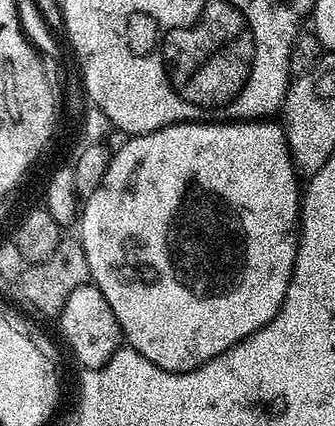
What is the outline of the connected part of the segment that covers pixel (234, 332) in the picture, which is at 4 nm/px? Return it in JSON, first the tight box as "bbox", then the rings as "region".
{"bbox":[80,120,303,374],"region":[[[255,120],[253,122],[177,122],[171,126],[165,126],[147,134],[136,134],[127,137],[125,139],[126,143],[118,151],[116,149],[113,151],[110,163],[108,164],[108,172],[104,172],[104,180],[100,180],[100,188],[96,188],[96,192],[92,192],[92,196],[85,199],[83,206],[86,207],[83,210],[81,207],[80,210],[80,222],[82,218],[82,235],[80,235],[80,241],[84,248],[84,254],[88,256],[90,277],[93,285],[100,288],[104,300],[108,300],[108,308],[112,308],[112,312],[116,312],[116,320],[122,329],[125,345],[130,346],[136,352],[140,352],[140,356],[144,356],[144,360],[148,360],[165,370],[171,370],[177,374],[185,374],[186,371],[200,368],[208,360],[220,356],[220,352],[232,348],[240,340],[252,336],[252,332],[264,328],[274,319],[276,312],[282,307],[282,301],[288,292],[288,279],[294,275],[294,261],[296,260],[296,215],[302,209],[303,187],[301,185],[294,187],[294,179],[298,180],[300,175],[296,167],[294,167],[294,161],[290,155],[290,145],[286,139],[285,129],[279,123],[277,126],[276,123],[277,121],[274,120]]]}

